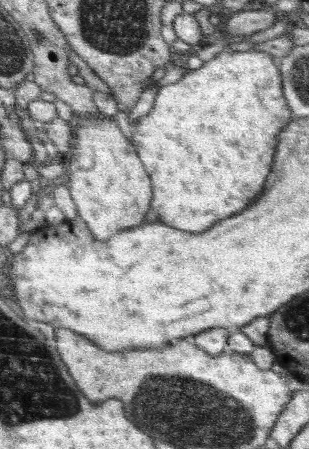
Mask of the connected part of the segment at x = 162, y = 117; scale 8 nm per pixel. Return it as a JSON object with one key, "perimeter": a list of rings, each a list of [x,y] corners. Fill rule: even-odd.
{"perimeter":[[[254,49],[244,52],[224,50],[213,59],[205,62],[200,68],[194,71],[189,70],[176,83],[159,87],[152,109],[132,124],[131,130],[134,145],[137,146],[138,154],[142,162],[145,162],[146,170],[149,171],[154,185],[152,208],[158,214],[158,221],[164,222],[167,226],[177,227],[178,230],[202,233],[219,221],[229,218],[232,214],[240,213],[249,208],[250,204],[258,198],[258,192],[264,188],[266,176],[270,174],[270,166],[274,162],[274,152],[276,152],[276,146],[278,146],[278,134],[282,132],[284,126],[290,124],[290,120],[292,120],[290,112],[292,112],[292,108],[285,97],[284,79],[281,75],[280,66],[278,66],[278,60],[274,59],[269,53]]]}

